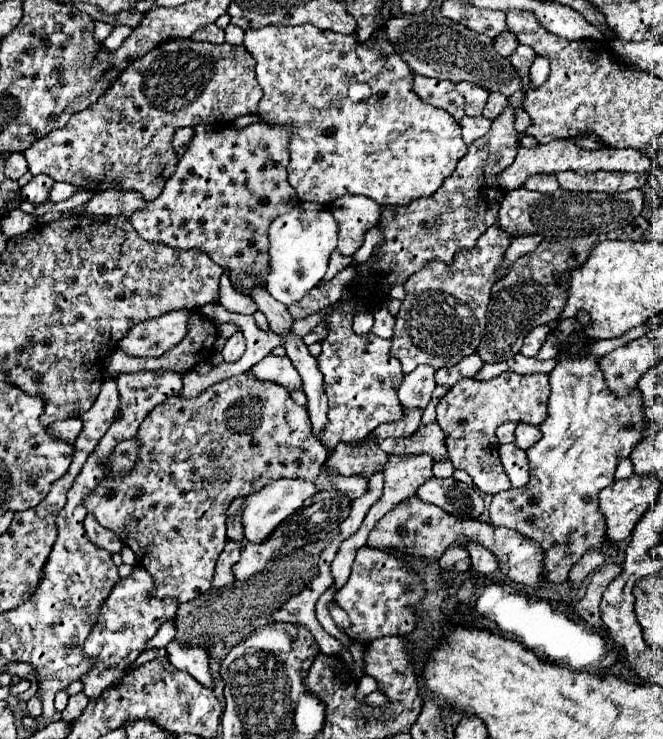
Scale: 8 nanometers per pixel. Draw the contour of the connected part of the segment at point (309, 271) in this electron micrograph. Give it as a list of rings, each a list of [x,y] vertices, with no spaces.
[[[300,204],[294,206],[288,214],[278,216],[268,230],[270,238],[270,260],[266,274],[266,292],[278,302],[290,306],[314,288],[326,274],[330,254],[336,250],[338,224],[330,214],[328,206],[320,204]]]

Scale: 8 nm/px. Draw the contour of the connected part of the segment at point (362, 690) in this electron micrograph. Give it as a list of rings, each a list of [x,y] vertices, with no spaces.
[[[362,676],[360,678],[360,682],[358,682],[358,690],[356,690],[356,700],[360,702],[360,704],[364,704],[364,700],[366,700],[366,696],[368,694],[372,694],[374,690],[378,690],[378,686],[376,686],[376,680],[372,678],[372,676]]]

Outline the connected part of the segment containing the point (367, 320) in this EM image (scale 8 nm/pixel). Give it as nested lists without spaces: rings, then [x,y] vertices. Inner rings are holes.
[[[370,310],[368,312],[360,312],[360,314],[354,316],[352,330],[356,334],[366,334],[366,332],[370,332],[370,328],[372,328],[372,312]]]

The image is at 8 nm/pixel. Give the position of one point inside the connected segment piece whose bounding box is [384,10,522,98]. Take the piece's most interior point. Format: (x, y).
(440, 48)

